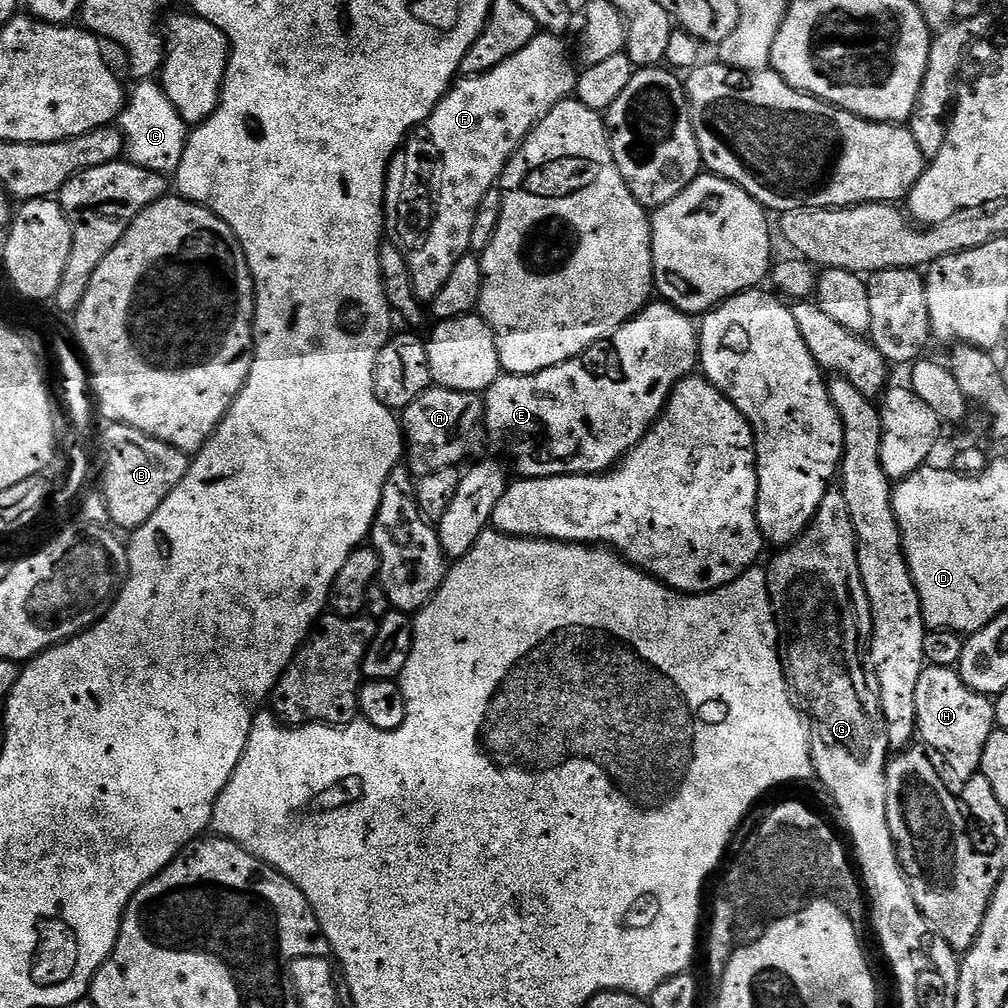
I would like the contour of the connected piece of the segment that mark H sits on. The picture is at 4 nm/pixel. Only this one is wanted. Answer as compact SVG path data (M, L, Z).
M926 666L918 678L917 701L916 730L919 739L938 750L949 773L957 772L964 778L977 775L982 762L982 750L986 750L986 738L990 738L996 728L993 701L970 690L966 682L962 682L956 668L931 666Z

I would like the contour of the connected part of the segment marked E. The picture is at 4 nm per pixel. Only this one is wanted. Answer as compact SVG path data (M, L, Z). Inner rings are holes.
M667 302L649 303L647 307L636 313L631 320L627 320L625 324L610 337L610 345L612 344L612 360L616 363L616 372L612 372L609 376L595 376L590 369L583 363L583 359L567 360L558 366L550 366L541 372L535 372L529 376L510 376L501 374L490 387L487 392L483 393L484 397L484 415L492 418L496 416L496 428L500 431L500 436L504 440L512 440L512 460L516 463L517 477L526 480L537 480L538 478L550 478L551 476L598 476L613 466L620 463L632 449L638 446L638 442L652 429L653 424L660 419L660 413L664 410L664 405L668 402L668 396L672 393L672 388L679 380L683 380L685 376L691 376L697 371L698 361L700 359L700 334L698 324L689 313L680 311L673 304Z

